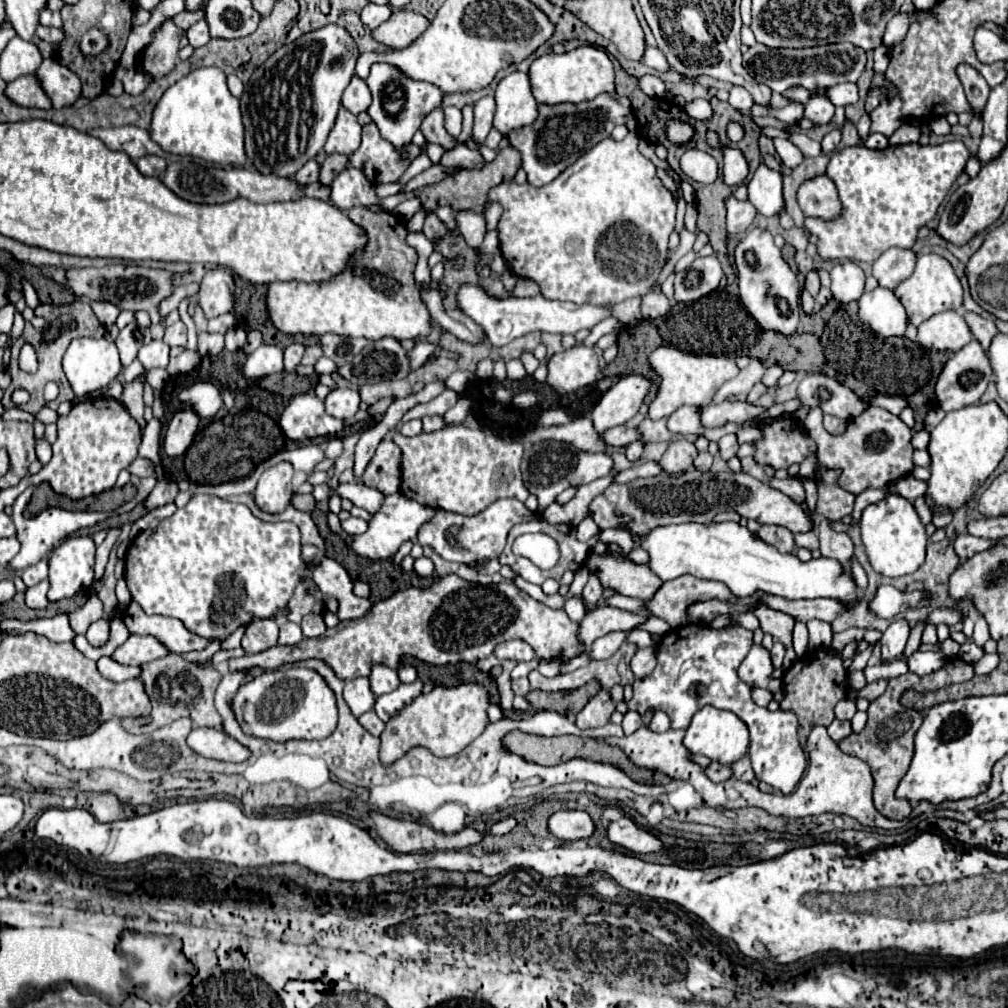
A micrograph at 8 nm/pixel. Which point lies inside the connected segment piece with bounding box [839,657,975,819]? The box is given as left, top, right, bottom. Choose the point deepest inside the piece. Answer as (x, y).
(886, 743)

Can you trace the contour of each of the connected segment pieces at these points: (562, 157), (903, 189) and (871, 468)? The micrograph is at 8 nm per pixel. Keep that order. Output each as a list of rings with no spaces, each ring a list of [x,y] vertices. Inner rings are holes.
[[[599,95],[599,99],[593,99],[591,103],[579,103],[579,105],[561,103],[555,107],[539,105],[539,117],[535,119],[535,123],[511,131],[509,141],[511,147],[521,151],[527,183],[531,183],[533,187],[543,187],[553,179],[557,179],[595,143],[607,139],[617,123],[627,125],[631,131],[635,131],[635,119],[631,117],[631,109],[621,107],[615,99],[611,99],[611,95]]]
[[[947,141],[941,145],[907,143],[885,149],[869,149],[865,145],[855,145],[833,153],[829,161],[829,177],[835,181],[839,189],[843,211],[835,219],[805,217],[803,223],[811,235],[819,237],[817,253],[823,259],[823,263],[833,263],[843,259],[873,263],[889,247],[911,249],[917,239],[917,231],[937,217],[939,205],[947,197],[957,177],[965,171],[965,163],[969,161],[969,157],[971,153],[961,141]]]
[[[869,405],[863,415],[849,421],[843,435],[831,435],[823,427],[823,411],[821,407],[811,407],[805,417],[805,431],[817,443],[819,463],[825,469],[841,469],[839,485],[845,491],[859,495],[865,489],[881,489],[891,485],[895,479],[909,475],[913,469],[913,447],[911,447],[911,429],[887,409],[877,405]]]

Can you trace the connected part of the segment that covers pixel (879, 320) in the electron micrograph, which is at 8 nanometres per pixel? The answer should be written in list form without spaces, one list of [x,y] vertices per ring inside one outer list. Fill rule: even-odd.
[[[877,287],[859,299],[859,319],[881,337],[903,335],[907,327],[905,307],[895,299],[891,289],[883,287]]]

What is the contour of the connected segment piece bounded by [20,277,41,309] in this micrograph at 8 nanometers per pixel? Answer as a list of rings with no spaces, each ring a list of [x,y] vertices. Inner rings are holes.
[[[20,278],[20,282],[23,286],[23,293],[26,305],[31,309],[35,309],[41,301],[39,301],[39,297],[37,297],[37,293],[35,293],[35,289],[32,284],[25,280],[24,278]]]

